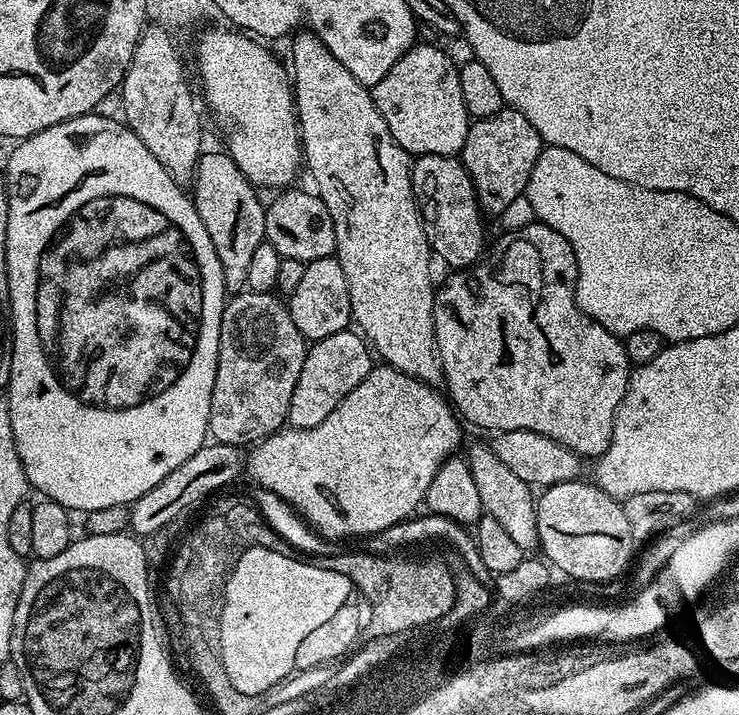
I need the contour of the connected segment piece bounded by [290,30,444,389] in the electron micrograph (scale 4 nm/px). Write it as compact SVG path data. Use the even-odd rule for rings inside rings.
M311 30L296 35L291 37L290 79L294 85L302 156L306 161L306 172L308 168L316 183L315 191L322 202L326 202L326 210L330 210L330 218L334 222L335 258L346 273L346 286L350 286L350 306L355 327L383 363L402 370L402 374L418 378L431 388L439 389L444 384L444 371L440 365L440 353L436 351L432 313L436 301L432 284L434 253L412 189L410 153L398 146L394 134L390 134L390 126L386 126L378 106L372 100L371 91L358 82L358 78L354 78L354 74L350 74L338 58L334 58L334 54L330 54L320 37Z

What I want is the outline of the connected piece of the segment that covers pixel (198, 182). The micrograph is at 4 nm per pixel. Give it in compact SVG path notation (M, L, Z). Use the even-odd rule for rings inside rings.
M201 151L196 174L190 185L190 195L192 205L198 210L198 218L202 218L202 226L206 226L206 234L210 234L210 242L214 242L218 262L222 262L224 287L229 293L235 294L247 289L246 273L254 250L265 243L266 204L256 197L256 185L247 180L242 170L238 170L234 158L227 151L219 151Z

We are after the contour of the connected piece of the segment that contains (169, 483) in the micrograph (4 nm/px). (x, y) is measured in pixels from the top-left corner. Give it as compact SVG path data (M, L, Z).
M205 443L203 448L197 450L178 470L166 474L154 490L146 490L142 498L135 500L128 508L128 528L137 537L143 538L154 534L154 530L162 530L162 526L173 523L179 512L187 510L191 504L199 502L203 496L219 490L223 484L228 484L239 472L242 472L242 452L234 444Z

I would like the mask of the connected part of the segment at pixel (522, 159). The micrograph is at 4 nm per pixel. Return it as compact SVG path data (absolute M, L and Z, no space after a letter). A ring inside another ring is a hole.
M505 106L490 118L469 123L462 163L476 187L476 201L489 217L499 217L508 203L525 195L530 170L534 170L534 162L538 162L541 147L538 130L534 130L534 126L530 126L530 122L526 122L526 118L513 108Z

